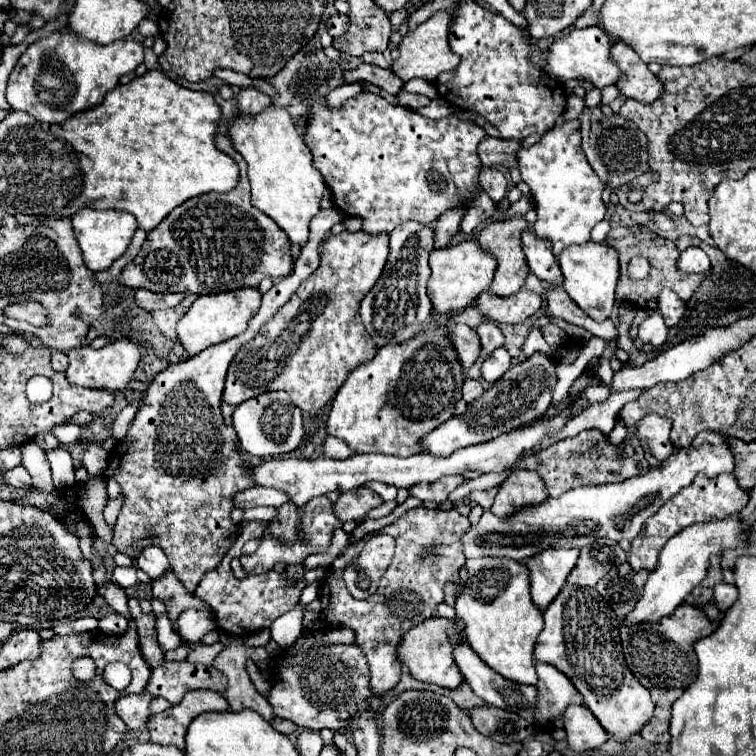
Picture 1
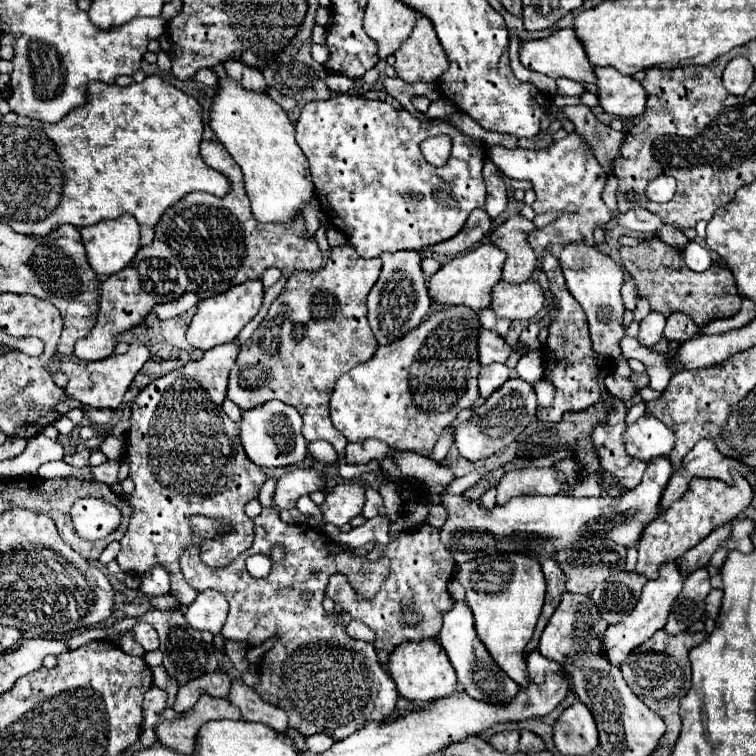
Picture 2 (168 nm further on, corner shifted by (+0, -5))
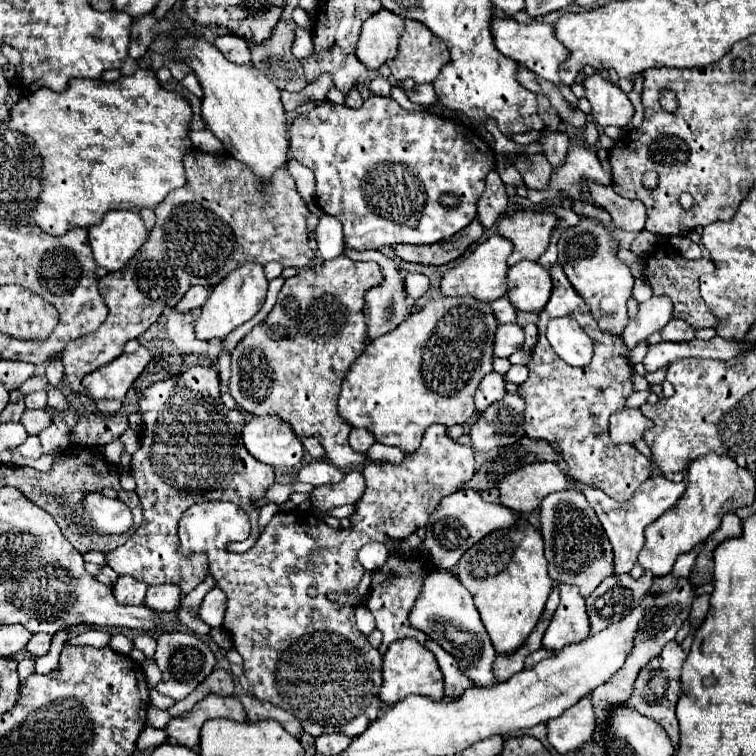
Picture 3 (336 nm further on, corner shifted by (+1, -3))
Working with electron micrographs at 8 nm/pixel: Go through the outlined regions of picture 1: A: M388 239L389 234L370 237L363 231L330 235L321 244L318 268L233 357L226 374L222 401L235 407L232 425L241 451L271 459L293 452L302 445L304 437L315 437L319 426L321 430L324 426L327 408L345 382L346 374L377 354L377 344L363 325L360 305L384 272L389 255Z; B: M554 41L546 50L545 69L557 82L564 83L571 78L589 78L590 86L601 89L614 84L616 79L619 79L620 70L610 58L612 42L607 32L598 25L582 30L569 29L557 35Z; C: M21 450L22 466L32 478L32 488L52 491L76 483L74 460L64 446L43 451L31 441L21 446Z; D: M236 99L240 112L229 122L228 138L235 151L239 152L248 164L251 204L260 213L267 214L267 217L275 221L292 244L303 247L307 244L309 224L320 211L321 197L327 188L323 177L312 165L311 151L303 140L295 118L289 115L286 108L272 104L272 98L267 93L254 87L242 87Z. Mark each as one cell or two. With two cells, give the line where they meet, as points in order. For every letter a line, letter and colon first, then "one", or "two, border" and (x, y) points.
A: two, border (235, 407), (242, 401), (259, 393), (283, 390), (301, 412), (302, 425), (307, 435)
B: one
C: two, border (44, 451), (50, 470), (55, 488)
D: two, border (271, 104), (268, 104), (256, 113), (239, 112)

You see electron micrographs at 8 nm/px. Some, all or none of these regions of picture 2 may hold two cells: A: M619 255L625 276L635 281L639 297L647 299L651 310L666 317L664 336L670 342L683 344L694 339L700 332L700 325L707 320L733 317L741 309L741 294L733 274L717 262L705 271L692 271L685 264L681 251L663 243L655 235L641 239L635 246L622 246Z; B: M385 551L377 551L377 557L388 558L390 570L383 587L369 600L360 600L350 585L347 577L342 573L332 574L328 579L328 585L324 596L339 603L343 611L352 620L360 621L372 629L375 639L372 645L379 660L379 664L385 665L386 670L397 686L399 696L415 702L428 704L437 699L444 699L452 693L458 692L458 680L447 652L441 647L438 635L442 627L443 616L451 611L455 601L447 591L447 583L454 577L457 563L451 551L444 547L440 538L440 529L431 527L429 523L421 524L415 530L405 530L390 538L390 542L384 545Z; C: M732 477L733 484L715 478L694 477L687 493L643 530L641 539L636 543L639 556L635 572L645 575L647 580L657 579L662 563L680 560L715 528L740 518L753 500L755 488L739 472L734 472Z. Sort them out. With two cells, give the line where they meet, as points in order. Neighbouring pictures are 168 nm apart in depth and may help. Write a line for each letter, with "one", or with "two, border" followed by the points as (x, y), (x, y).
A: two, border (666, 317), (673, 310), (681, 310), (699, 326)
B: two, border (437, 638), (425, 637), (420, 640), (401, 642), (390, 653), (385, 665)
C: one

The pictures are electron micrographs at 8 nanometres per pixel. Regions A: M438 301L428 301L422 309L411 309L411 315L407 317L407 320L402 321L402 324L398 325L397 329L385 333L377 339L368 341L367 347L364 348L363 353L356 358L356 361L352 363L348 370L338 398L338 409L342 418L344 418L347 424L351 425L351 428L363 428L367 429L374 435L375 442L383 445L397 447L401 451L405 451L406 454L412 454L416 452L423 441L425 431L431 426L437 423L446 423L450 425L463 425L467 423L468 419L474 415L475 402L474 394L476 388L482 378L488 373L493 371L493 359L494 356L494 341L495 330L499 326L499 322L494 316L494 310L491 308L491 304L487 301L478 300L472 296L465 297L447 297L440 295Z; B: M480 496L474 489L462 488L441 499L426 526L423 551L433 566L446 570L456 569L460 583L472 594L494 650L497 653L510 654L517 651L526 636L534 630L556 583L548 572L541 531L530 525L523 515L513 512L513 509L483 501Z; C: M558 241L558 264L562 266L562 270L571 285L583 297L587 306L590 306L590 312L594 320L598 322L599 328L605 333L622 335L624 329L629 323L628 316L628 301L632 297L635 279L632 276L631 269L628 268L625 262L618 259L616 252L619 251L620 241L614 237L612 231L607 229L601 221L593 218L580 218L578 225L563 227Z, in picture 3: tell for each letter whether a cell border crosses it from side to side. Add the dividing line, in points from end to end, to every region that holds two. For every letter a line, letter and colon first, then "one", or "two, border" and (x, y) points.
A: one
B: two, border (522, 516), (515, 525), (497, 528), (472, 544), (459, 557), (456, 568)
C: one

